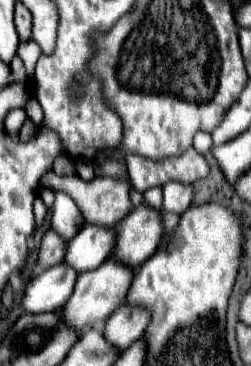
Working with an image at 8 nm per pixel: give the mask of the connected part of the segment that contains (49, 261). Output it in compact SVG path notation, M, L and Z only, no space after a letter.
M52 229L46 231L40 251L38 251L38 263L34 267L34 273L42 273L44 269L64 261L64 249L66 249L66 241Z

